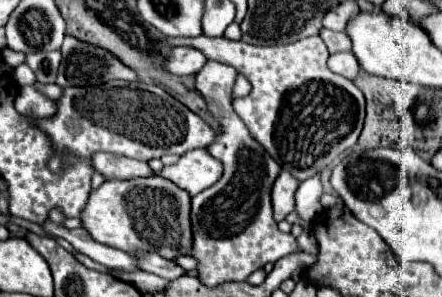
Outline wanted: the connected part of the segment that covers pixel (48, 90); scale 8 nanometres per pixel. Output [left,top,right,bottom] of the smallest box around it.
[34,82,62,100]

